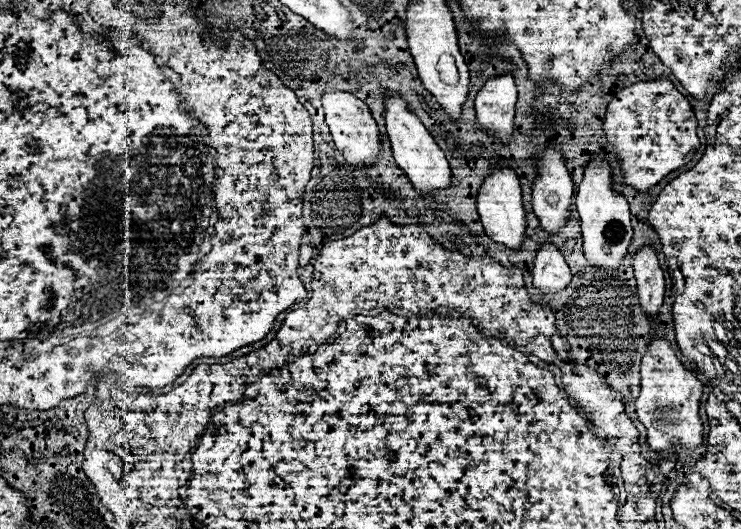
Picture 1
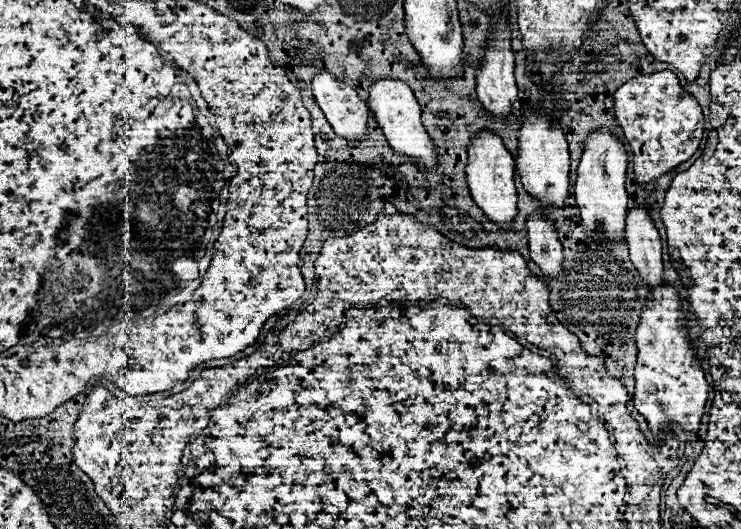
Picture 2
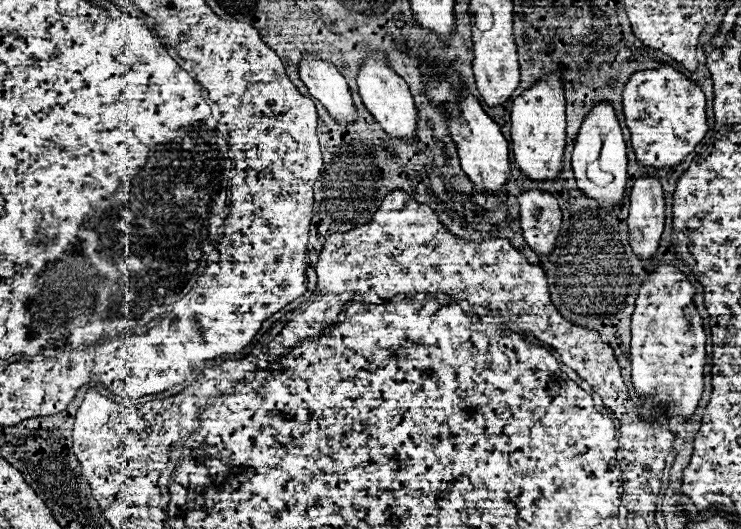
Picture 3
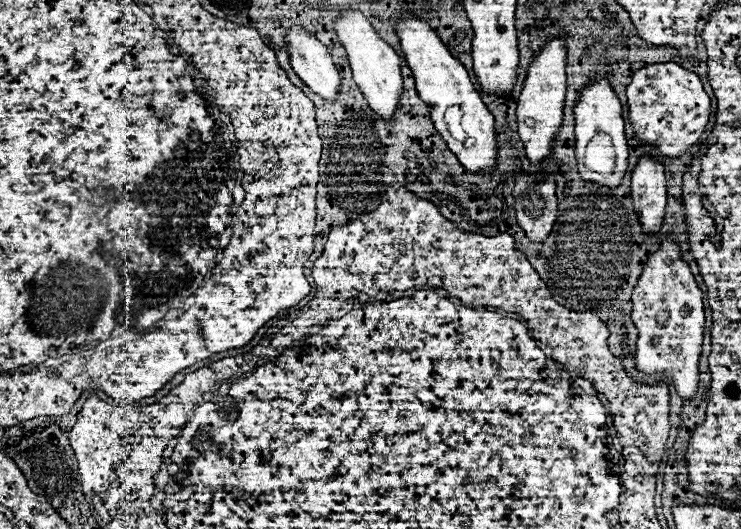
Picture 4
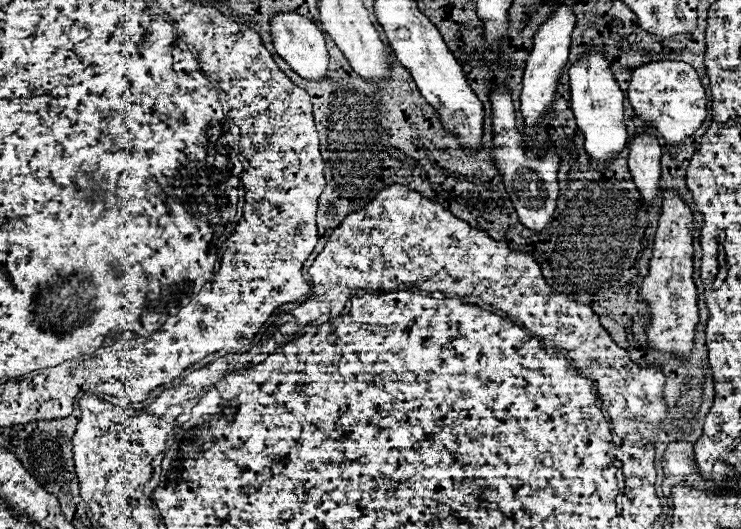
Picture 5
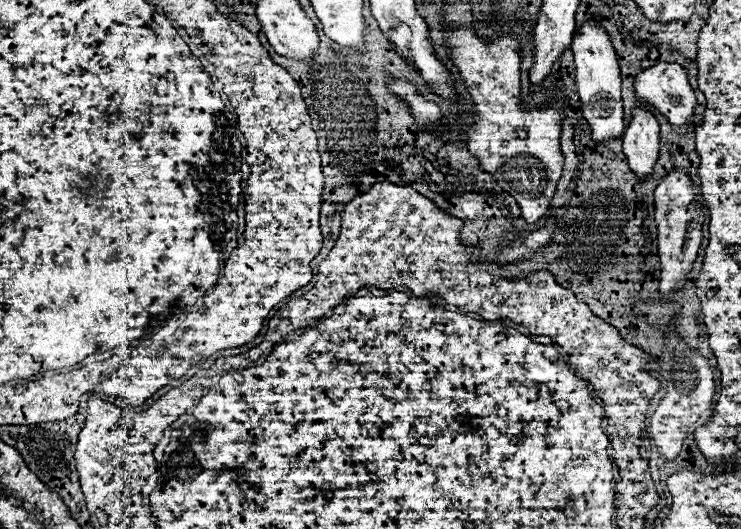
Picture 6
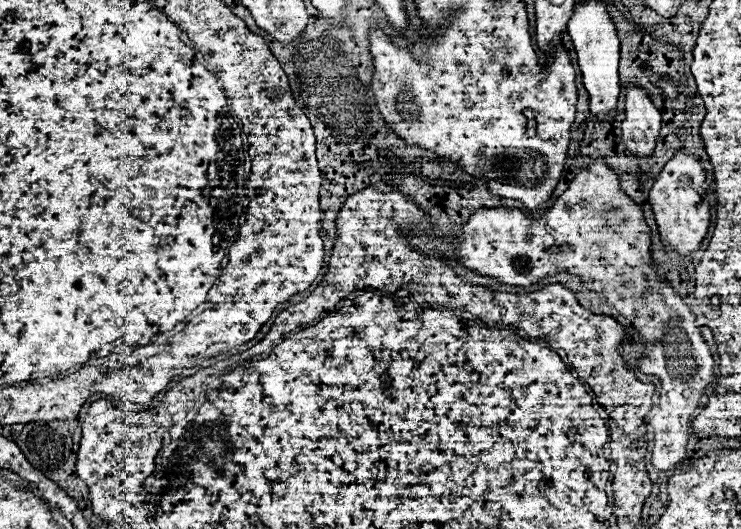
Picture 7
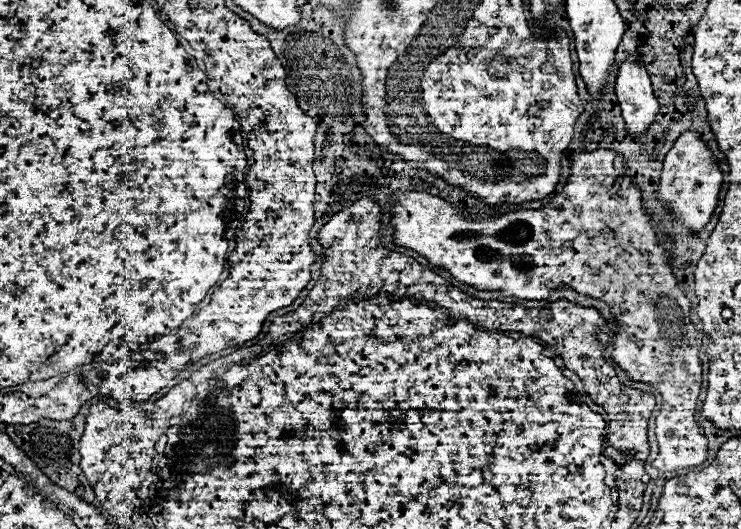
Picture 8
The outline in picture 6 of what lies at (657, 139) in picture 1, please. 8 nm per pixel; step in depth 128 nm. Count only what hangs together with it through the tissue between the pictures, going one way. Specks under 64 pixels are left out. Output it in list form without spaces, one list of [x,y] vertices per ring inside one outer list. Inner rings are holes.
[[[660,62],[656,66],[650,66],[650,68],[642,70],[642,72],[638,72],[636,78],[634,78],[634,92],[636,92],[636,98],[642,104],[652,106],[664,118],[668,118],[670,126],[682,128],[682,126],[692,122],[690,118],[694,116],[694,110],[696,110],[696,94],[694,94],[694,88],[688,84],[686,70],[680,64],[676,64],[676,62]]]

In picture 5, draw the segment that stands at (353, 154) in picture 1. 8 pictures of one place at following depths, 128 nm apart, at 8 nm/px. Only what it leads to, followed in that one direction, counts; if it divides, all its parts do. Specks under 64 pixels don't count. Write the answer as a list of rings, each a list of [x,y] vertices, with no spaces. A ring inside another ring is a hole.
[[[282,12],[280,16],[272,18],[272,36],[274,36],[276,52],[302,78],[316,80],[316,82],[328,78],[330,58],[328,58],[328,50],[326,50],[326,44],[324,44],[324,34],[314,22],[310,22],[308,18],[296,14],[296,12]]]

